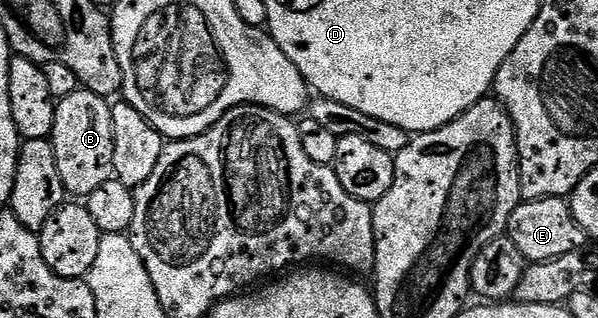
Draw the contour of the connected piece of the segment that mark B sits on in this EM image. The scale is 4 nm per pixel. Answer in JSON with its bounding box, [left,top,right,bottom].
[49,90,114,197]

